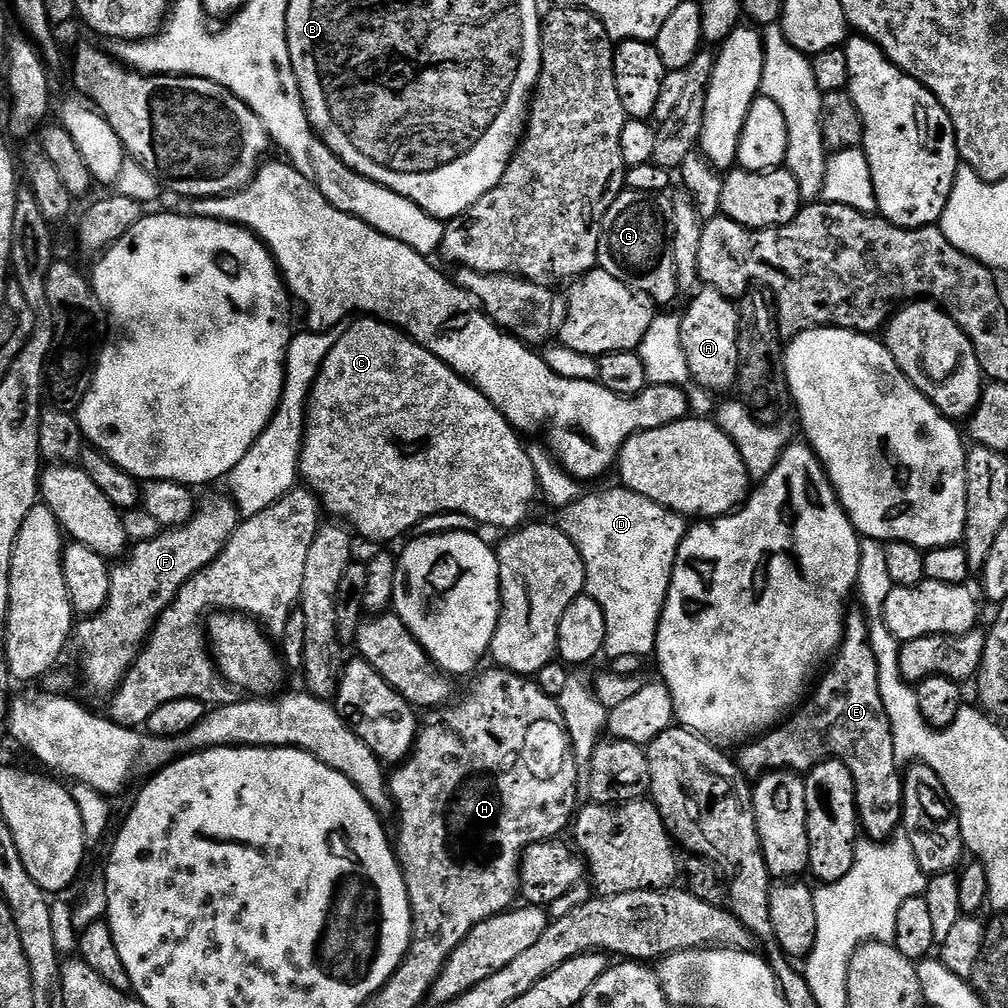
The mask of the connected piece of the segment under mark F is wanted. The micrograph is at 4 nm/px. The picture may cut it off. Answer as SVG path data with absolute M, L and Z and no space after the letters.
M231 495L208 496L201 499L196 505L196 513L184 524L178 524L175 528L161 530L150 542L132 544L130 551L119 562L113 563L110 568L110 596L106 598L106 606L102 606L100 612L81 619L74 628L74 648L80 651L80 672L84 675L84 684L96 696L111 697L112 693L120 687L124 676L128 673L136 655L144 647L145 640L152 632L152 627L160 620L160 616L174 602L178 590L198 574L226 546L226 542L234 534L234 530L241 522L240 511L236 509L236 503Z

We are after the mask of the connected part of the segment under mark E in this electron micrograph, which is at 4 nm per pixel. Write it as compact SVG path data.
M849 611L845 615L844 639L807 699L772 731L765 732L763 736L758 736L743 745L735 753L734 759L743 776L749 778L759 778L765 772L777 770L807 774L823 760L840 760L854 778L858 824L863 835L869 840L878 841L890 841L897 835L904 814L904 786L898 768L896 772L898 761L894 754L892 727L886 714L886 706L882 706L882 694L878 686L878 662L874 658L868 618L863 611Z

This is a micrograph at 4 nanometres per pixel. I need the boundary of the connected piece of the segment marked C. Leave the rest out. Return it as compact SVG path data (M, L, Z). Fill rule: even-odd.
M356 318L348 326L329 347L320 373L312 383L312 392L308 395L308 407L304 414L304 438L300 441L299 475L303 483L316 493L321 509L327 515L328 512L332 515L329 517L343 522L359 539L361 536L364 540L396 540L399 536L407 537L407 532L416 530L423 519L447 512L468 515L480 526L489 524L492 528L504 528L503 530L521 527L529 519L528 511L531 510L532 503L538 500L534 462L530 462L528 448L520 441L523 440L521 433L512 427L509 420L473 384L461 378L449 364L444 364L434 354L430 354L430 350L414 342L400 329L375 318Z

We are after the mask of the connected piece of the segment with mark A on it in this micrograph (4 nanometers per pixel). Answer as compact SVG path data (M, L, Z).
M704 286L696 294L697 296L689 302L684 316L679 317L682 350L686 354L686 366L690 366L693 381L701 384L707 392L719 394L728 387L731 389L736 383L736 343L740 313L737 305L729 297L722 295L717 288Z

